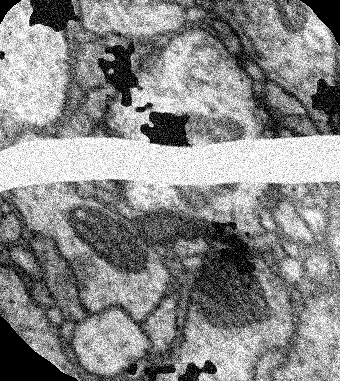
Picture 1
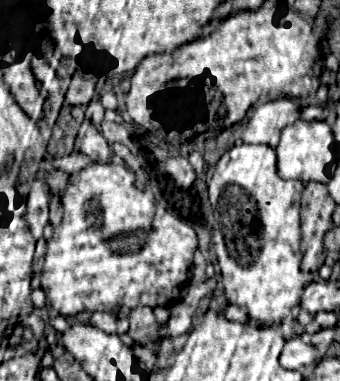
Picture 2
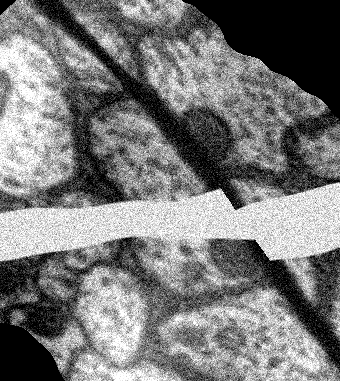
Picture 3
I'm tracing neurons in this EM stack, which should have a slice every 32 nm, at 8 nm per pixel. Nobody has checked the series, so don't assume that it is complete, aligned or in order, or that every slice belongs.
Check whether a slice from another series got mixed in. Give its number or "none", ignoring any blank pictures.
3

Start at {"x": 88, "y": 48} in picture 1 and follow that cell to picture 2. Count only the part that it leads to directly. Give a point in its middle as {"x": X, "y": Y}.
{"x": 143, "y": 326}

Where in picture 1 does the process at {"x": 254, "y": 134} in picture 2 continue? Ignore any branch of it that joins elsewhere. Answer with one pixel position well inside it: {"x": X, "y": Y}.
{"x": 160, "y": 324}

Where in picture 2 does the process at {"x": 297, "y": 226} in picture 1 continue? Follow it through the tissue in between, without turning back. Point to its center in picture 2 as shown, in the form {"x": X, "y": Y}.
{"x": 94, "y": 146}

